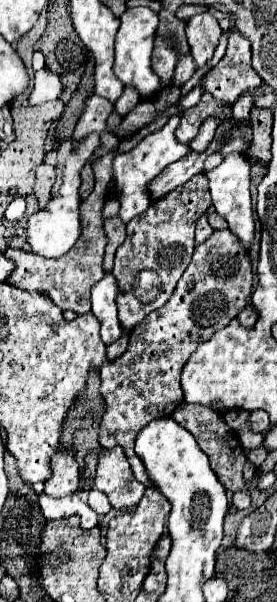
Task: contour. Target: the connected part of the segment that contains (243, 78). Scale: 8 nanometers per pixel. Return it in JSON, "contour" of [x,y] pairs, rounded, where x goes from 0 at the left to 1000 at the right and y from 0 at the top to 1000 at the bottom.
{"contour":[[[841,47],[812,93],[747,120],[733,146],[798,169],[848,169],[877,150],[921,150],[935,140],[942,130],[906,110],[906,73]]]}

